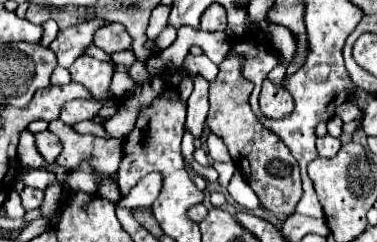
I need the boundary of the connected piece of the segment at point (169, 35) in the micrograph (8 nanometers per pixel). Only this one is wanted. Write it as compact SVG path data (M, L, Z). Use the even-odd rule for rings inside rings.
M167 27L167 29L163 29L163 33L155 39L155 43L157 43L159 49L167 49L167 47L175 41L175 37L177 37L177 31L175 31L173 27Z

